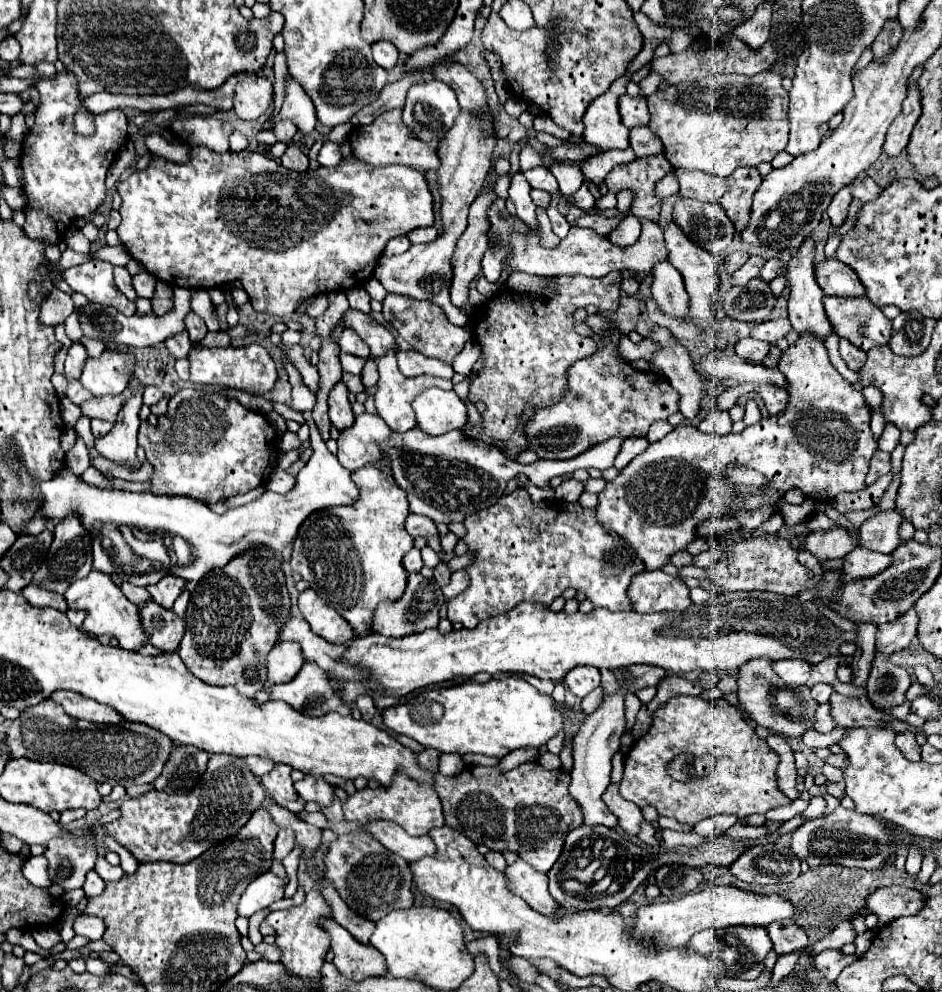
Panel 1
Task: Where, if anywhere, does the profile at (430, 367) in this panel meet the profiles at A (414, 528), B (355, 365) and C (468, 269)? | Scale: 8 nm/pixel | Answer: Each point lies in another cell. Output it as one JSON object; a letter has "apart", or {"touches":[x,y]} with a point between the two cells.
{"A":"apart","B":"apart","C":"apart"}

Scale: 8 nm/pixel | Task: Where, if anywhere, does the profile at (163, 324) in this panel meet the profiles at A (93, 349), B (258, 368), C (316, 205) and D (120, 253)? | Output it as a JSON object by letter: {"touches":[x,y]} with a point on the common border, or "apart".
{"A":{"touches":[97,339]},"B":"apart","C":{"touches":[184,287]},"D":"apart"}

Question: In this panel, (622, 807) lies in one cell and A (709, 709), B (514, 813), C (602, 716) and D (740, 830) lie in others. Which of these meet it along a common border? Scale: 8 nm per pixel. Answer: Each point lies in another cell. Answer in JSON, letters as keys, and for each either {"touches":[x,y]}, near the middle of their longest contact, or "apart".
{"A":{"touches":[626,799]},"B":"apart","C":{"touches":[607,806]},"D":"apart"}

